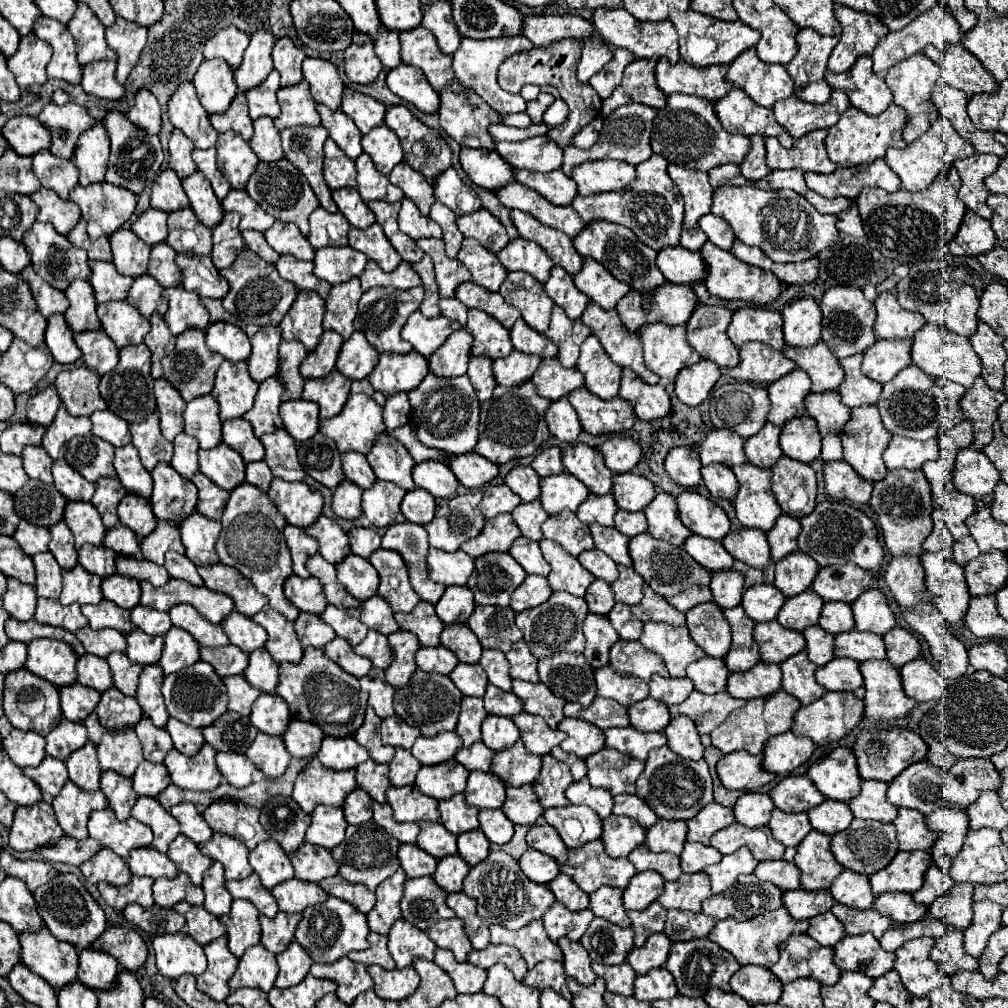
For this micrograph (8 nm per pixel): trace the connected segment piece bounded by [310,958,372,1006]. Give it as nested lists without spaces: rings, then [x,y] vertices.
[[[342,958],[336,964],[312,964],[312,976],[330,978],[338,984],[336,996],[344,1004],[352,1004],[358,994],[372,988],[372,978],[368,974],[366,964],[352,962],[350,958]]]

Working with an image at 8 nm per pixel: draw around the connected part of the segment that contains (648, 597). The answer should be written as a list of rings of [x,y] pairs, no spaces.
[[[644,588],[644,598],[632,608],[632,614],[642,622],[664,622],[672,626],[684,626],[686,618],[674,606],[670,606],[662,596]]]

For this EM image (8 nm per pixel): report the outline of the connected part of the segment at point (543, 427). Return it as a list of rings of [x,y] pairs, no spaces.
[[[530,380],[512,388],[496,386],[494,396],[486,402],[480,402],[480,438],[474,450],[494,464],[506,464],[510,460],[534,454],[550,436],[548,424],[544,420],[548,406],[550,400],[542,398]]]

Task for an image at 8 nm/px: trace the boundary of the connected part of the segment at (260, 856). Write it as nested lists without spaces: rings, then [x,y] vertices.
[[[266,840],[250,852],[250,866],[260,876],[260,882],[266,890],[272,890],[274,886],[294,878],[290,858],[282,852],[282,848],[278,848],[278,844],[274,844],[274,840]]]

